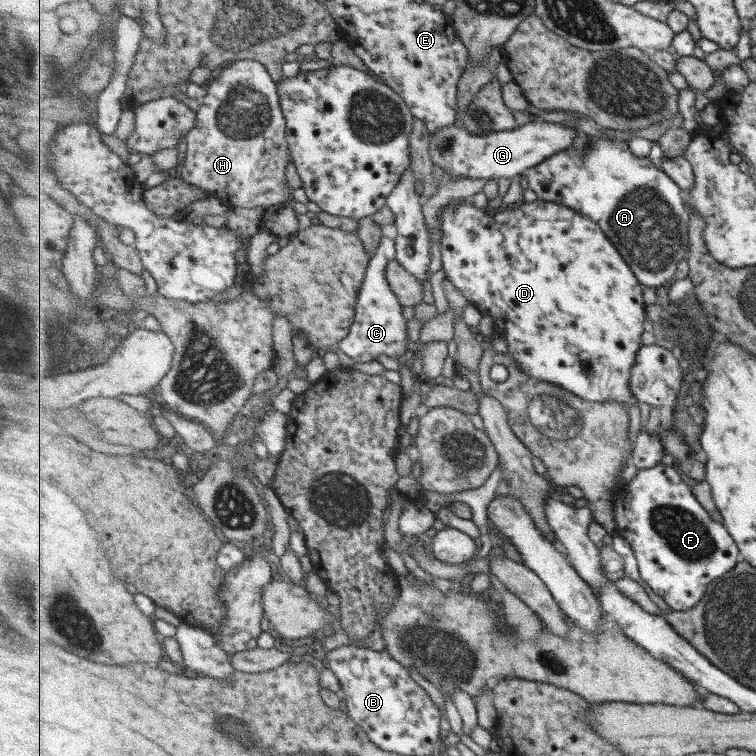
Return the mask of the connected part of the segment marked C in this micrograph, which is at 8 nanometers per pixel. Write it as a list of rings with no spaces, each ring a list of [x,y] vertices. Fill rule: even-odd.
[[[383,237],[377,253],[371,257],[365,283],[363,283],[359,299],[357,299],[356,317],[349,336],[344,338],[338,346],[355,363],[373,362],[383,354],[407,362],[412,357],[414,344],[409,338],[408,321],[403,316],[403,304],[393,292],[386,275],[387,265],[395,258],[396,240]]]

